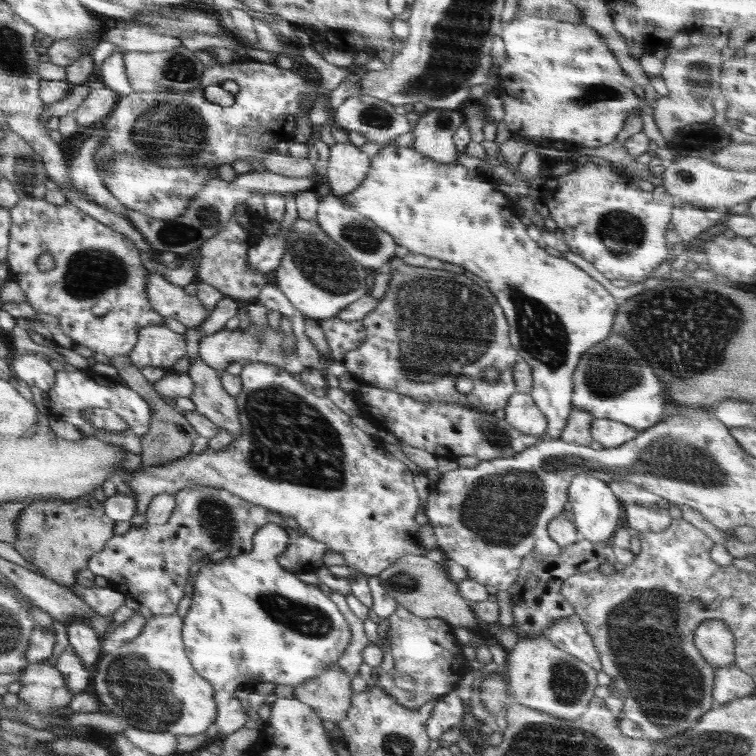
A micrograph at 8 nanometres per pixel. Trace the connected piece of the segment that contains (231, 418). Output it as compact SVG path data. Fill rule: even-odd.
M199 356L190 359L190 367L187 372L194 384L194 392L189 397L196 408L198 414L208 418L210 422L222 428L224 432L232 435L232 442L238 438L242 432L240 425L239 411L236 398L230 396L224 391L220 380L220 372L216 372L211 366L208 366Z

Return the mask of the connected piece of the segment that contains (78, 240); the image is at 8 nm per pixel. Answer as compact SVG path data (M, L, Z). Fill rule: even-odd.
M29 198L19 199L19 201L9 210L11 216L11 225L9 228L9 247L6 261L9 264L9 280L16 281L22 292L24 292L26 300L36 312L44 312L44 314L52 314L58 318L62 334L72 338L77 345L87 346L95 353L105 354L113 357L116 355L127 355L136 344L138 329L148 325L164 325L163 316L160 316L155 310L151 309L147 297L147 278L149 271L142 265L140 259L139 248L127 239L127 236L112 230L108 225L102 224L99 220L94 220L89 214L82 212L77 206L70 201L62 205L54 205L48 203L46 199ZM48 253L52 255L55 265L52 270L42 272L37 269L36 261L41 254Z

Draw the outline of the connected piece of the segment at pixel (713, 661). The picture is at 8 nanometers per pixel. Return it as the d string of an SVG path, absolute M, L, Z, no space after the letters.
M705 620L693 632L694 649L714 670L735 665L735 638L723 620Z

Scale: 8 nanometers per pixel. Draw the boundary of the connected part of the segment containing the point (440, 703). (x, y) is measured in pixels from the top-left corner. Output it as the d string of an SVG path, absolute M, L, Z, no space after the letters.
M456 690L437 699L427 720L427 733L431 739L439 740L441 734L450 727L461 724L464 705Z

